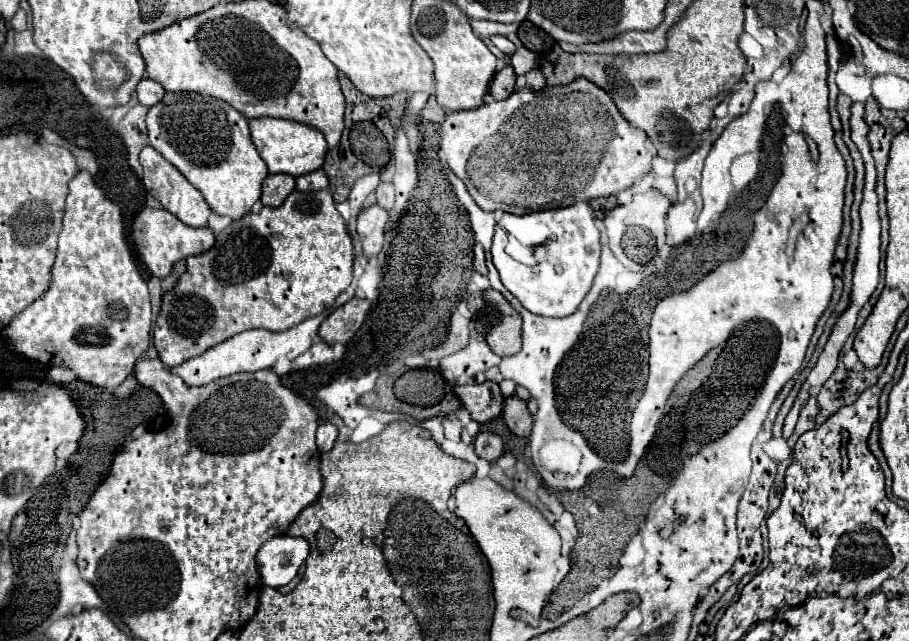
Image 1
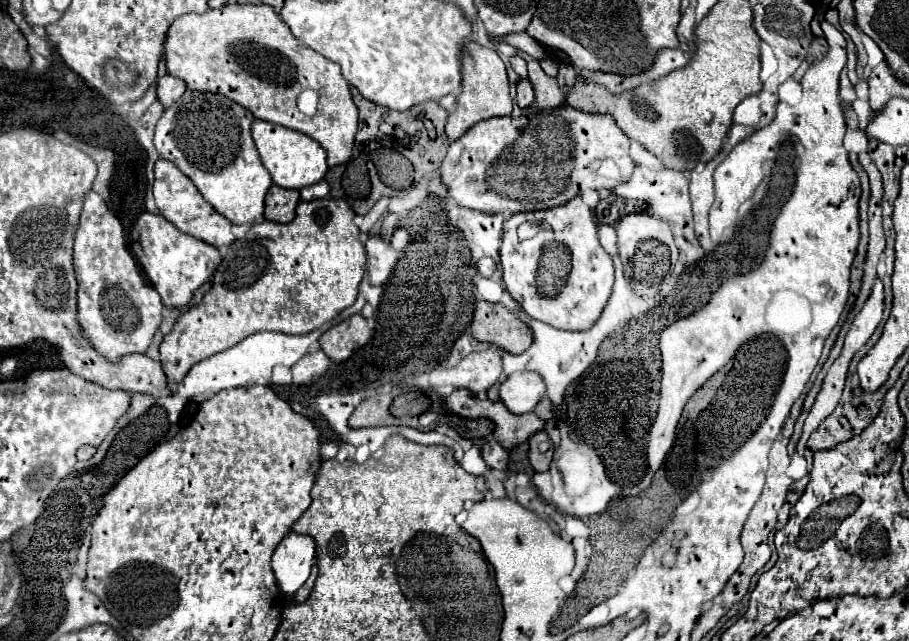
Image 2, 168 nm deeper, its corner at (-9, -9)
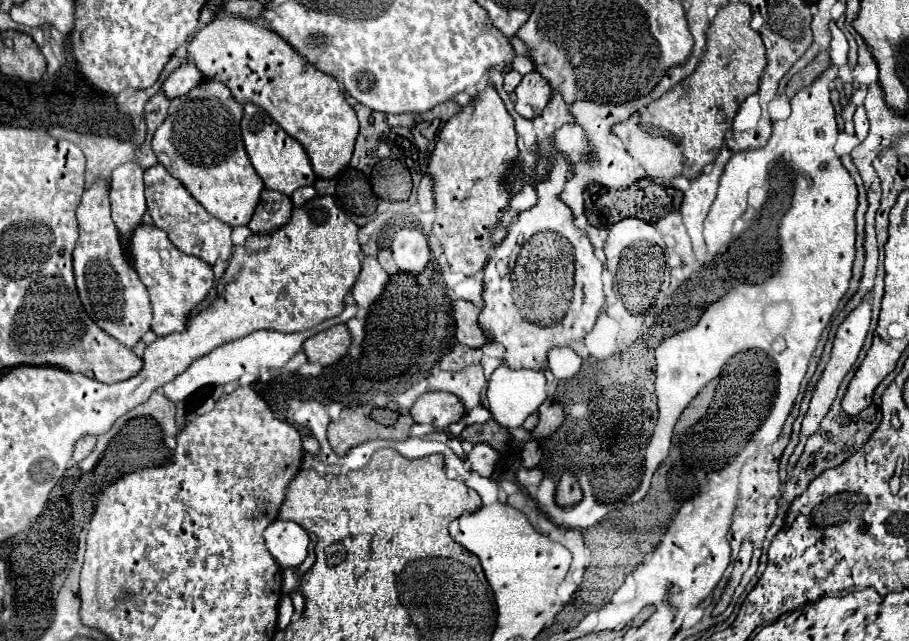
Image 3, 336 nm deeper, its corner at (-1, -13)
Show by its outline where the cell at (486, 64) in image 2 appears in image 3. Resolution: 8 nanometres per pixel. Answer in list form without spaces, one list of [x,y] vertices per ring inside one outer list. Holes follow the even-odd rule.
[[[488,81],[484,91],[478,91],[470,105],[462,107],[454,117],[446,121],[446,125],[440,129],[436,149],[430,157],[430,173],[434,179],[434,191],[436,191],[436,221],[434,221],[434,235],[442,241],[444,253],[448,257],[450,269],[464,275],[476,275],[484,269],[488,251],[492,247],[490,243],[490,229],[496,225],[496,221],[502,217],[502,213],[508,207],[508,191],[502,185],[504,183],[504,171],[508,169],[510,161],[518,157],[516,147],[516,131],[514,131],[514,119],[508,115],[498,91]]]

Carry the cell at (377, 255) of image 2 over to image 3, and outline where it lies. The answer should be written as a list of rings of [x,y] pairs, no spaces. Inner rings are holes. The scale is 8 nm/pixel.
[[[368,255],[362,263],[362,271],[358,275],[358,281],[352,287],[352,295],[358,307],[370,307],[370,303],[382,293],[384,285],[388,281],[388,273],[382,269],[376,257]]]

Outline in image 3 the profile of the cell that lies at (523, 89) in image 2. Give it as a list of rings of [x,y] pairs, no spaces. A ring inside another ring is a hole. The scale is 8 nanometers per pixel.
[[[538,71],[524,75],[520,85],[514,91],[516,101],[514,107],[524,119],[534,119],[542,113],[550,99],[550,83]]]

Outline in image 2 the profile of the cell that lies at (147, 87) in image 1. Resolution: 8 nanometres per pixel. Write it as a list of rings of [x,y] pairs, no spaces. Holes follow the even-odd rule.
[[[164,75],[162,79],[158,79],[158,101],[164,103],[164,107],[174,105],[184,91],[186,91],[186,83],[178,77]]]

